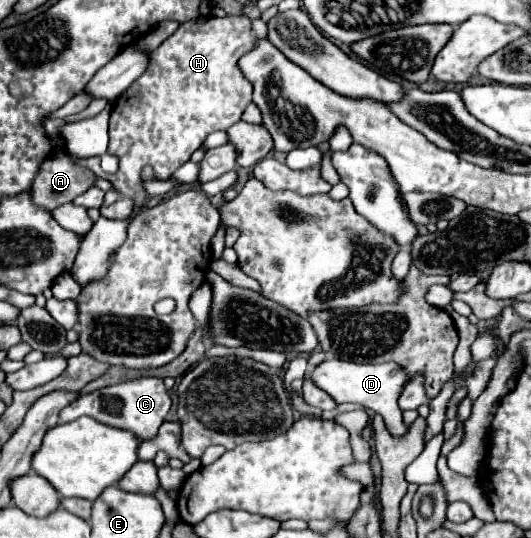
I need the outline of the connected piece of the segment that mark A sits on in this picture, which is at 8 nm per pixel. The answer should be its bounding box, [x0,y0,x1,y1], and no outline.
[32,150,96,212]

